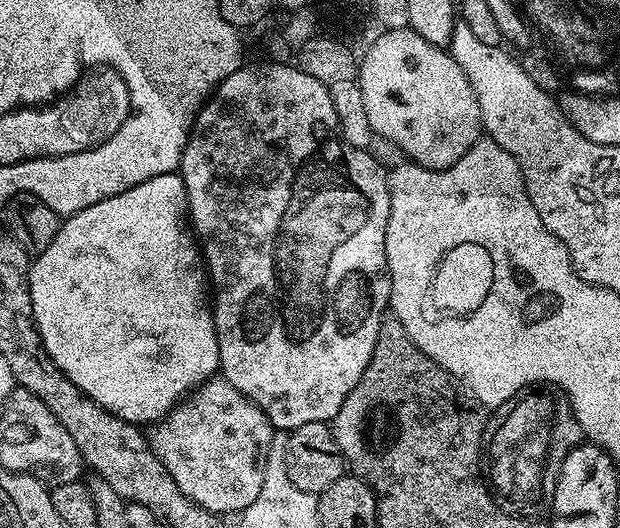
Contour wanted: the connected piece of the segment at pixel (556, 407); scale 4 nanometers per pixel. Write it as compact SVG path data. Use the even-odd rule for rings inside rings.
M550 391L518 392L513 399L500 404L488 419L485 468L491 471L490 487L500 497L505 496L508 505L546 509L555 496L555 483L565 458L584 439L571 405L562 395L550 396L547 392Z

